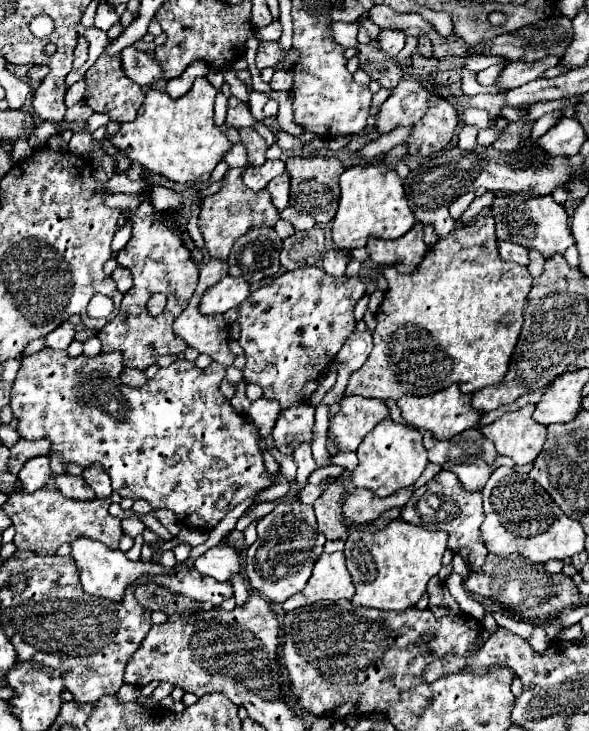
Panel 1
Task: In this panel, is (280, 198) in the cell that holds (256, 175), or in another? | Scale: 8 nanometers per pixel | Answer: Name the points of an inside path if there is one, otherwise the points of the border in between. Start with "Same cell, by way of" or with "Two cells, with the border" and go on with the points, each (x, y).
Two cells, with the border (266, 189), (267, 184), (269, 184), (271, 180), (274, 180), (277, 176), (284, 174), (286, 171)

